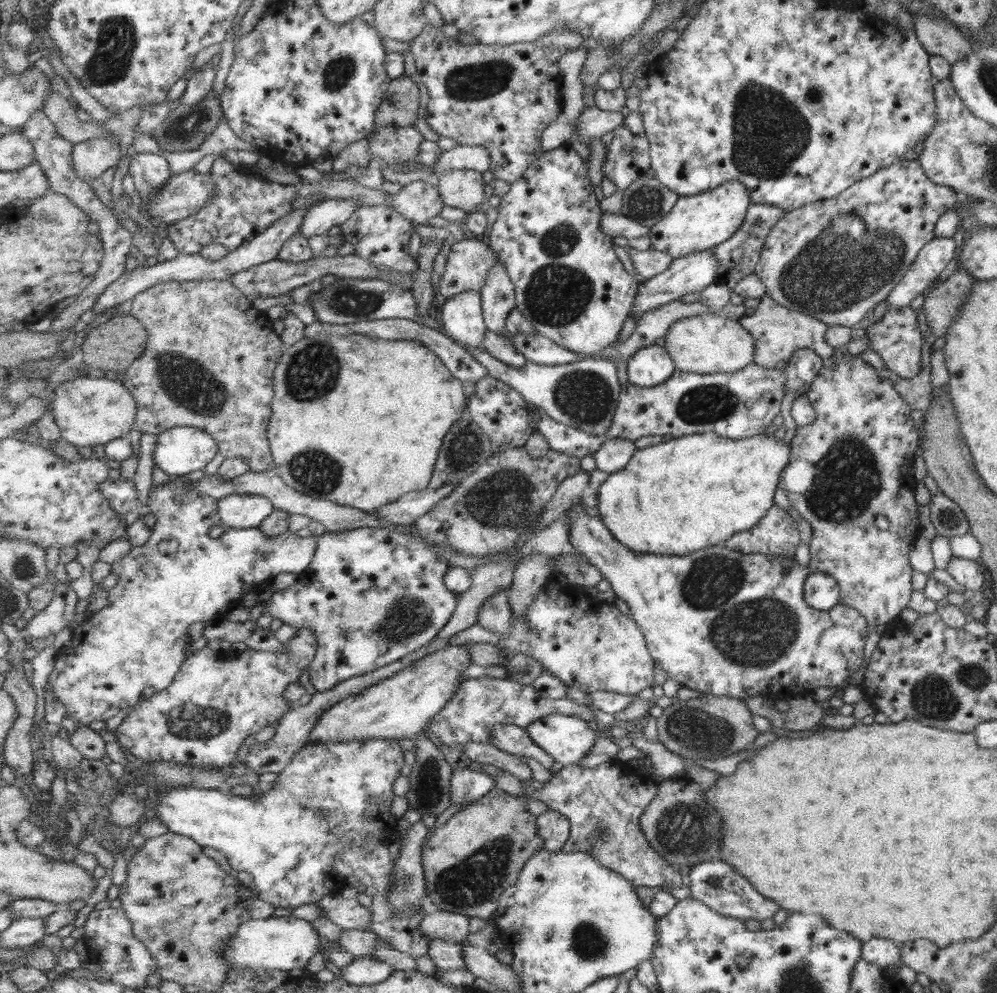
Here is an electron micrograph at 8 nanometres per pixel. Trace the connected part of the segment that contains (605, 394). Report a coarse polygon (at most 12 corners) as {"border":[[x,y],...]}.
{"border":[[467,348],[488,374],[557,422],[605,436],[622,391],[616,362],[529,361]]}

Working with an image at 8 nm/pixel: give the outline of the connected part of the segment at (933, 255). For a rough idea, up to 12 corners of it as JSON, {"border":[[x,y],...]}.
{"border":[[933,237],[884,298],[909,307],[955,256],[958,237]]}

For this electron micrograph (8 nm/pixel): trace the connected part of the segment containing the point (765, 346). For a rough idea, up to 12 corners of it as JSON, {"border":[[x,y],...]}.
{"border":[[765,294],[737,321],[752,335],[752,363],[784,368],[793,351],[836,358],[827,324]]}

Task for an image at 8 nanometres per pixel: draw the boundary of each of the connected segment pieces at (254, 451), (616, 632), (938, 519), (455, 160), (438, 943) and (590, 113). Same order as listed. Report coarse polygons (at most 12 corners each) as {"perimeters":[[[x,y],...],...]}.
{"perimeters":[[[230,280],[163,282],[123,383],[136,430],[191,426],[277,470],[289,348]],[[553,577],[529,622],[477,625],[489,643],[567,686],[635,695],[656,659],[635,619]],[[940,492],[927,509],[936,535],[968,532],[965,516]],[[458,145],[431,168],[437,175],[490,170],[489,149]],[[438,938],[428,956],[438,971],[469,970],[464,943]],[[586,107],[575,135],[597,138],[614,133],[623,114]]]}

